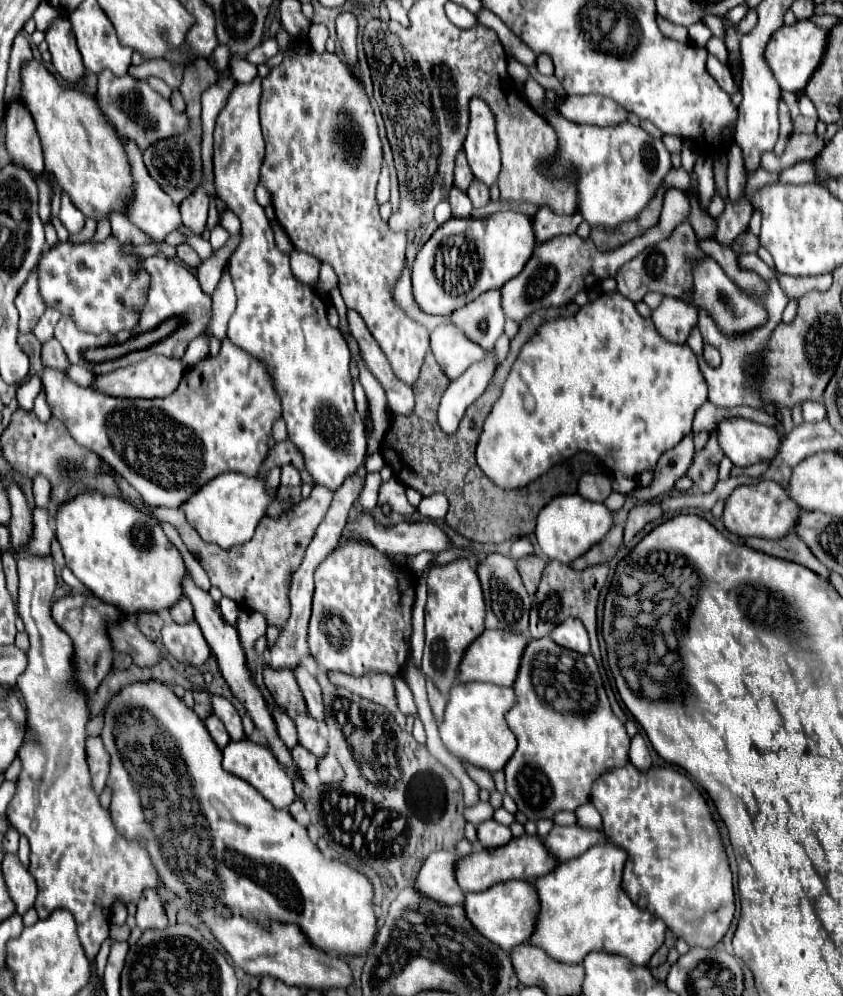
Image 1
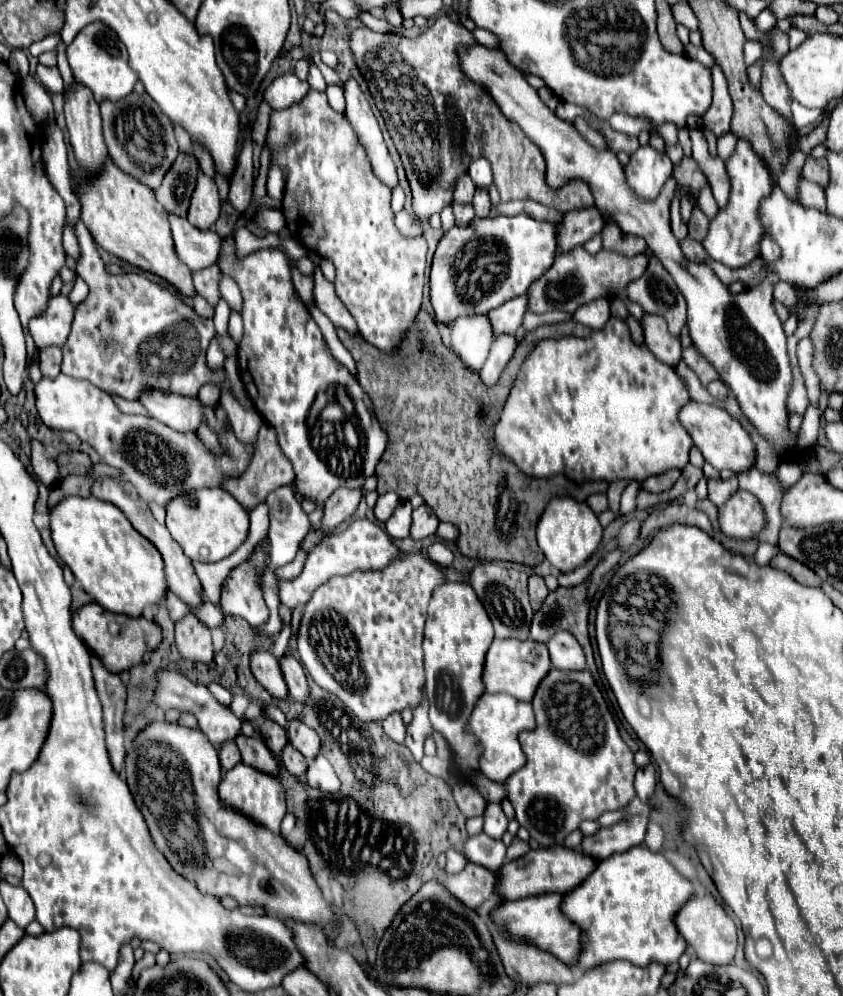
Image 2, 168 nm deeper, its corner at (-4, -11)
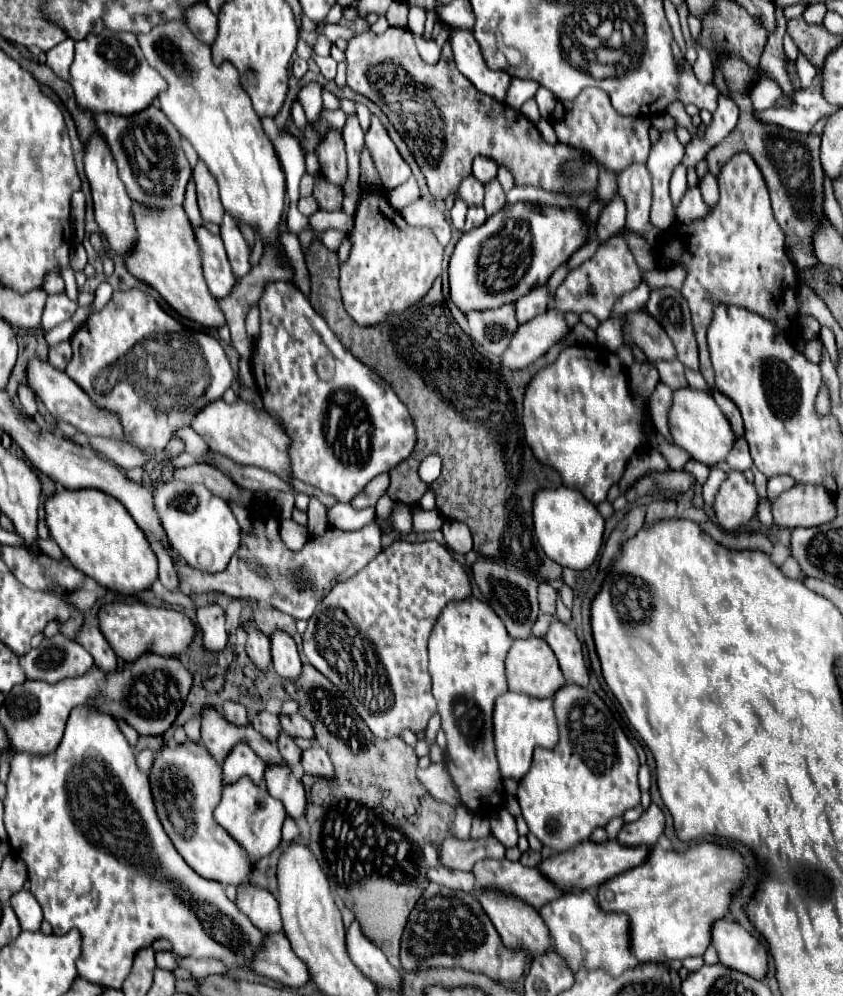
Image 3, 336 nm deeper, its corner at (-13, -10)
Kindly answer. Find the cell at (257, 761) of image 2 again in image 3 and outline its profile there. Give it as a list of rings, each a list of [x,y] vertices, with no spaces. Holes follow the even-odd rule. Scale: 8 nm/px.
[[[269,765],[265,771],[265,785],[269,795],[283,803],[287,817],[297,821],[305,815],[305,787],[287,765]]]

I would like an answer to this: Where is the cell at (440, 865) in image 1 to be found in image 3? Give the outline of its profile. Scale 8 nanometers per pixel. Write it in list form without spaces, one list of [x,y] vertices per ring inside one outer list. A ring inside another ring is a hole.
[[[507,859],[479,861],[472,871],[481,887],[513,891],[535,909],[545,907],[545,903],[551,903],[557,895],[565,895],[565,891],[557,891],[545,875],[539,875],[537,867],[529,869]]]

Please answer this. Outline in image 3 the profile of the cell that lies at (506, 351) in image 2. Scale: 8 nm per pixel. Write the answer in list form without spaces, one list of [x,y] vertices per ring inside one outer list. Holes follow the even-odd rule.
[[[549,307],[537,319],[519,325],[509,349],[503,353],[503,363],[511,369],[521,369],[531,365],[535,359],[543,357],[553,345],[561,343],[569,335],[569,325],[555,307]]]

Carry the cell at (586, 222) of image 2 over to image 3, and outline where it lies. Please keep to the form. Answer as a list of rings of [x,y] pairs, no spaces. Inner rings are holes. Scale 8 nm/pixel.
[[[621,197],[611,199],[611,203],[601,211],[597,219],[597,237],[599,239],[609,239],[617,235],[625,227],[625,201]]]

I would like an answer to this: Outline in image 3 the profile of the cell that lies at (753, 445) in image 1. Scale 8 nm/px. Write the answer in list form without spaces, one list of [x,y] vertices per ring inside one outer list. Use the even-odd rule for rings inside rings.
[[[683,387],[673,391],[673,401],[669,407],[669,431],[673,437],[673,443],[687,451],[695,461],[711,467],[727,457],[735,443],[735,435],[731,431],[729,421],[717,407],[715,399],[707,391],[697,391],[691,387]]]

